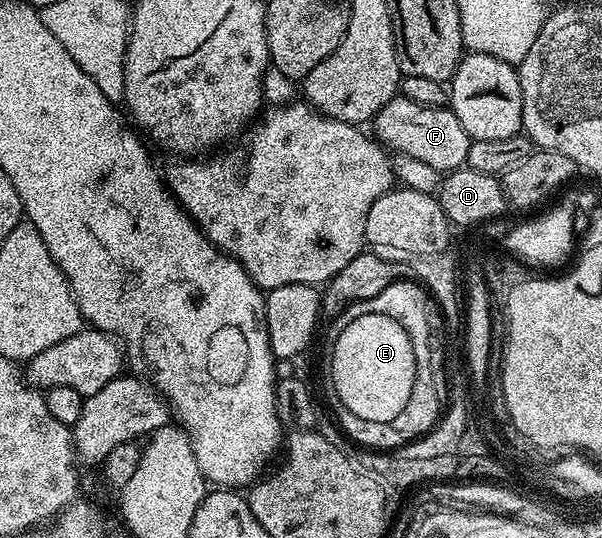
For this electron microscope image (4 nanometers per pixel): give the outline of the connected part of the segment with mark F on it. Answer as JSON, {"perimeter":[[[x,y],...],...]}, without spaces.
{"perimeter":[[[396,94],[375,115],[374,124],[374,135],[380,145],[386,146],[392,153],[400,156],[417,158],[420,162],[433,166],[433,170],[441,174],[454,172],[456,168],[464,167],[467,163],[472,139],[469,134],[465,134],[465,126],[457,122],[457,114],[453,114],[450,107],[421,106],[402,94]]]}

